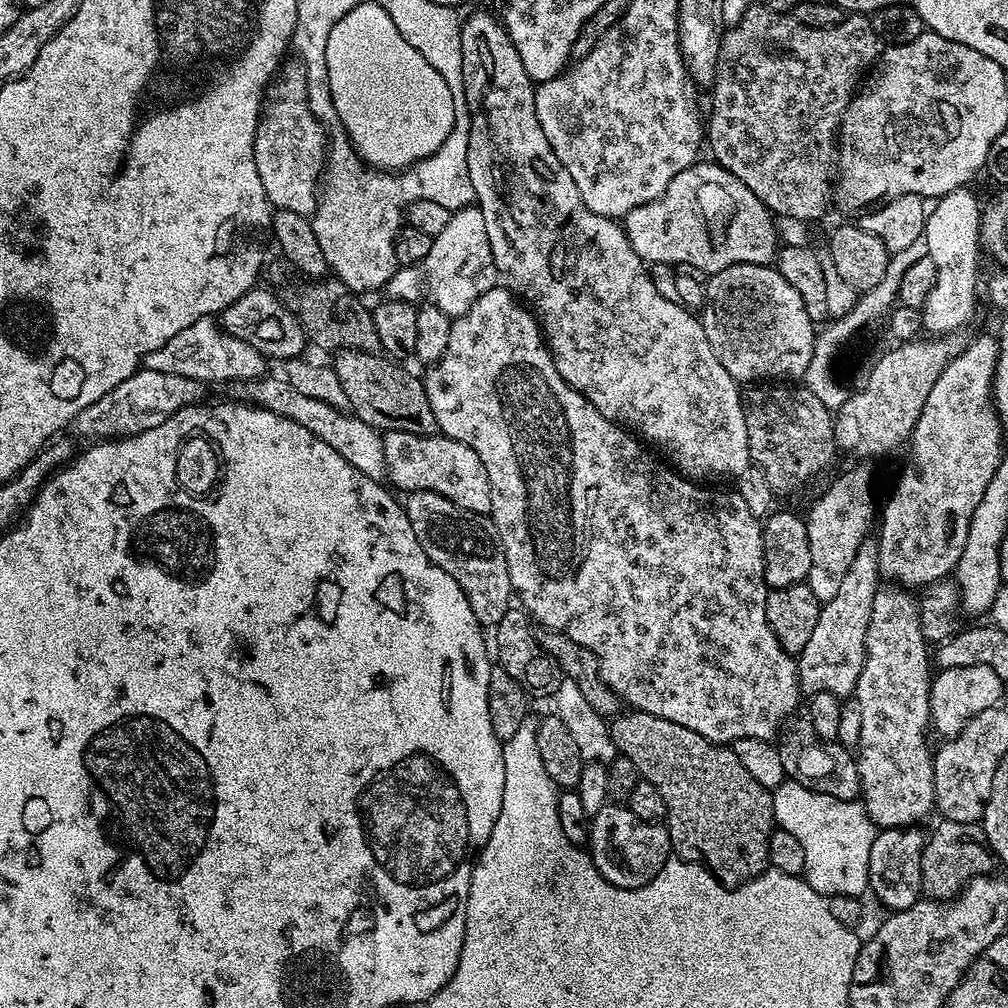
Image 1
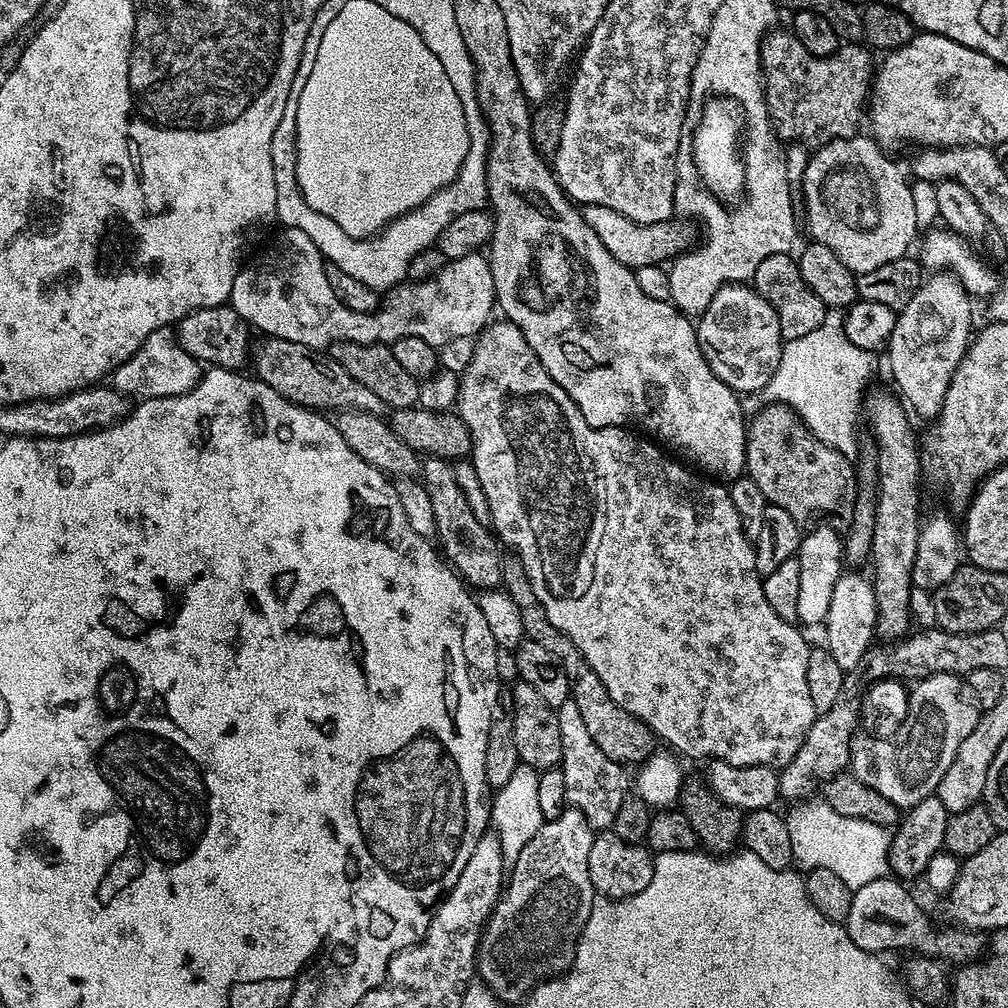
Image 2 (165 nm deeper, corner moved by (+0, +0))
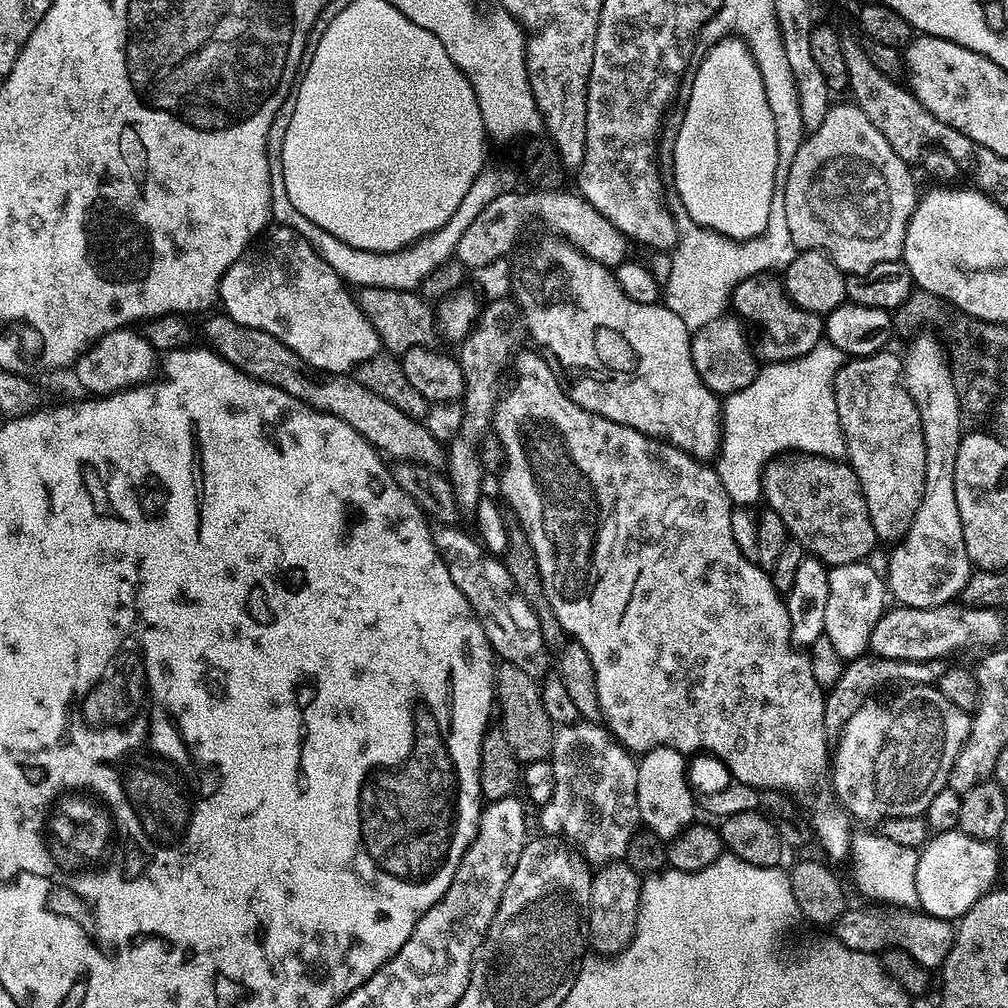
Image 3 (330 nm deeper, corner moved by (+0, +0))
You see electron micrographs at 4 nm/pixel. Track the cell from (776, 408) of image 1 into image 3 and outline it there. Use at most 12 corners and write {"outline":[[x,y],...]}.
{"outline":[[785,454],[762,500],[825,566],[878,547],[843,459]]}

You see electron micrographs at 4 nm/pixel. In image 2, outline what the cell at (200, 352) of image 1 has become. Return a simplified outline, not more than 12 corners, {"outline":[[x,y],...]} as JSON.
{"outline":[[159,328],[110,377],[127,398],[186,394],[196,360]]}

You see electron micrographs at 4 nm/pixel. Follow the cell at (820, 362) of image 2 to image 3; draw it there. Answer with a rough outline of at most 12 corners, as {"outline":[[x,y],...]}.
{"outline":[[822,342],[722,400],[714,460],[736,506],[785,454],[845,455]]}

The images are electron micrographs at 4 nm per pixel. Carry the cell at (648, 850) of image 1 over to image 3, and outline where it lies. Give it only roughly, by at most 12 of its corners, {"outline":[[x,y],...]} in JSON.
{"outline":[[595,869],[586,940],[604,958],[636,933],[642,876]]}

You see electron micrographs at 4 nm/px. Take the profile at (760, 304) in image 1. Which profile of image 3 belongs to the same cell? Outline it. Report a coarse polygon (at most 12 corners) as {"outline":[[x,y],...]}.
{"outline":[[735,315],[692,332],[694,370],[711,392],[754,382],[758,357]]}

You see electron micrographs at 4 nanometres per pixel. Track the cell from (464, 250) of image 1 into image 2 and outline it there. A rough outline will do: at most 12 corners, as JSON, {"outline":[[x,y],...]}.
{"outline":[[285,227],[234,278],[265,337],[317,350],[431,348],[493,319],[487,255],[401,282],[374,312],[334,298],[325,258]]}

